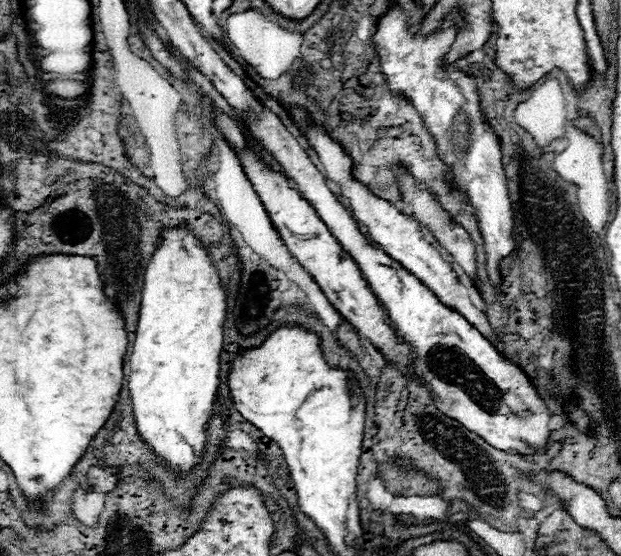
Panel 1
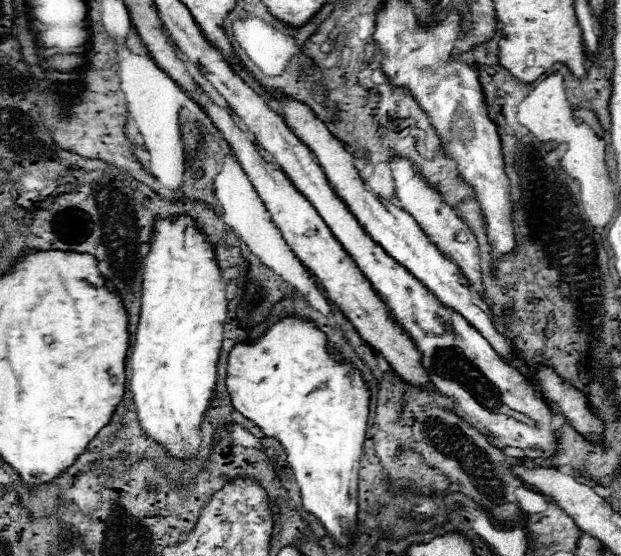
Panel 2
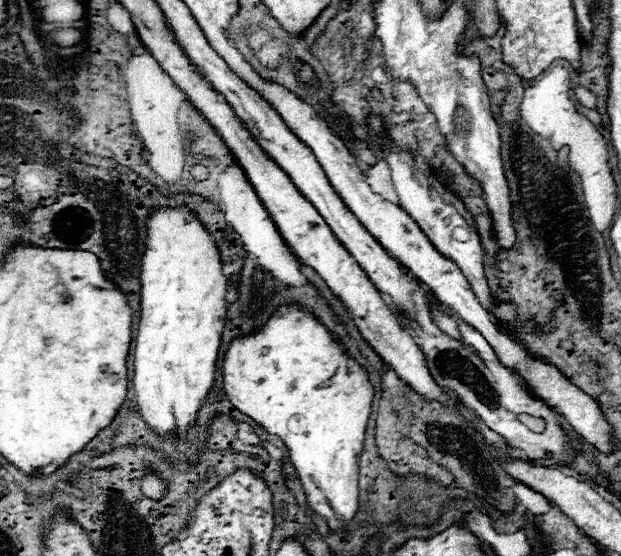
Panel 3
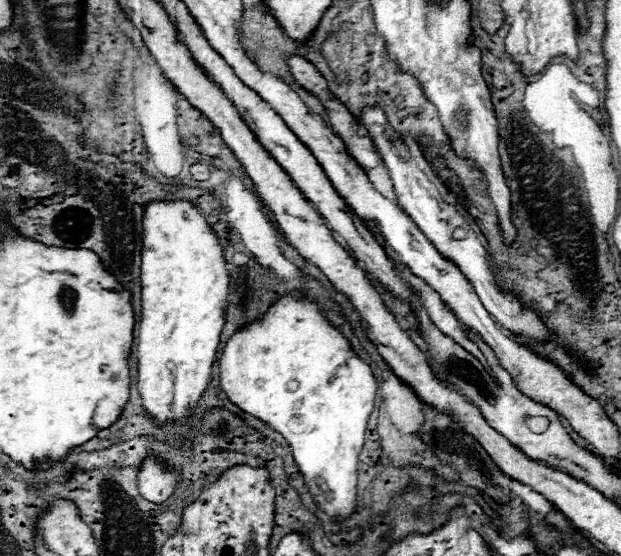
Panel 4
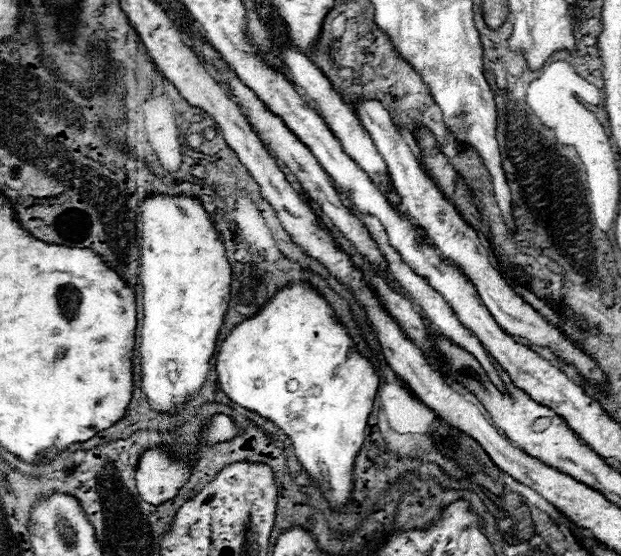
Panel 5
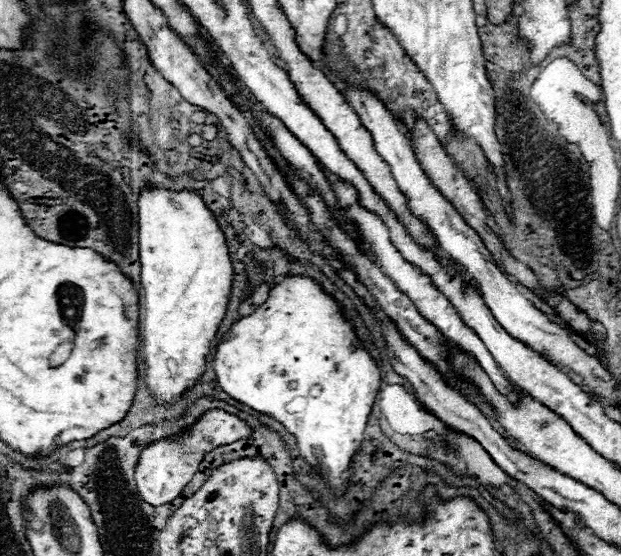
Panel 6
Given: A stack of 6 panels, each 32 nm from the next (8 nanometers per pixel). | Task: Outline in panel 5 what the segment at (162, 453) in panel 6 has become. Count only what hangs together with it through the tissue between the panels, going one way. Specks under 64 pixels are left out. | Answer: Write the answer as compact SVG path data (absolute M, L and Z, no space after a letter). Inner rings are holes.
M216 416L202 434L204 434L208 440L212 440L212 442L220 442L220 440L230 440L230 438L234 438L234 436L238 434L238 430L240 430L240 428L238 428L228 416ZM160 448L148 450L142 456L136 472L136 484L140 496L154 506L174 498L178 488L186 480L188 480L188 470L184 468L184 464L172 460Z

